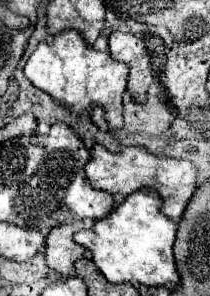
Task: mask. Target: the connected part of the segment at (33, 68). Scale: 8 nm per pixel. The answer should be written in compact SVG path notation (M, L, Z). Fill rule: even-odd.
M60 32L54 36L52 44L40 42L24 66L26 78L42 92L52 96L56 102L68 106L72 112L82 114L92 106L104 110L104 118L112 132L124 126L122 120L122 94L126 90L128 68L122 62L112 60L108 52L98 52L92 46L84 44L84 38L78 32Z

